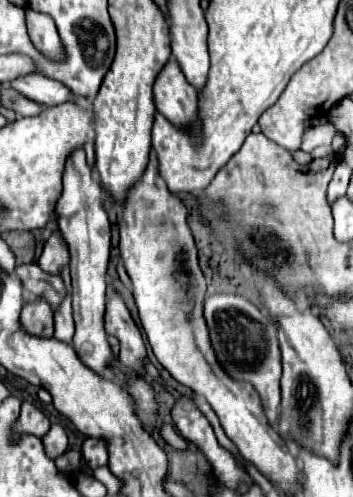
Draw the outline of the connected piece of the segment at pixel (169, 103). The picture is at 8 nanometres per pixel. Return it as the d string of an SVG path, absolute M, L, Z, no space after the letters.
M171 57L153 85L155 107L179 127L197 127L197 91Z

